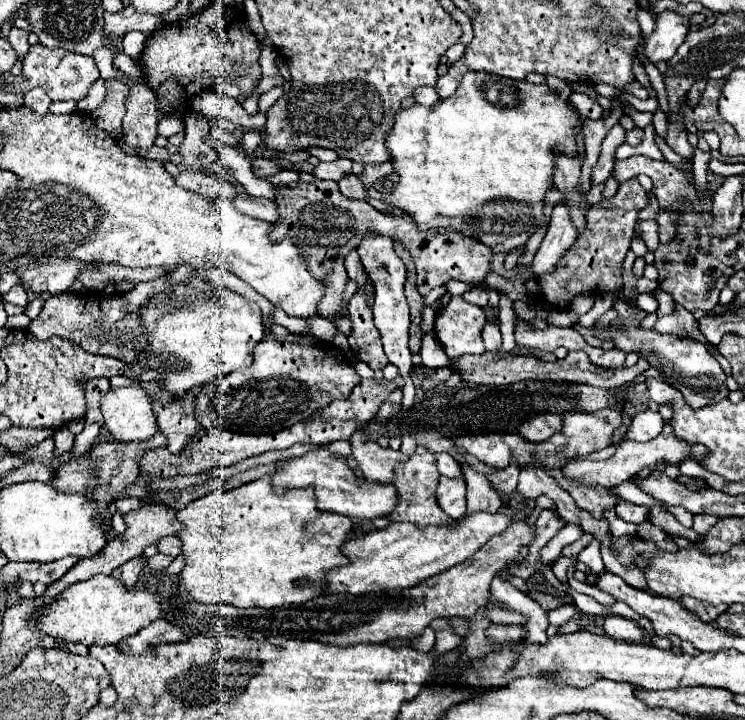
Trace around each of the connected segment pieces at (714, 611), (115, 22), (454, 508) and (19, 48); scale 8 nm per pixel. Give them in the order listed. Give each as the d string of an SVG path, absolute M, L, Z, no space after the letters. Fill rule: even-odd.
M682 596L680 602L684 606L688 606L688 610L692 610L702 622L708 622L708 624L712 624L718 618L718 614L722 614L726 610L726 606L712 606L708 602L700 602L692 596Z
M126 6L116 14L108 14L108 12L104 14L104 34L110 40L122 40L132 30L152 34L162 24L164 24L162 16L156 18L152 14L136 14L136 10L130 10L130 6Z
M442 476L438 490L438 506L454 520L464 518L466 514L466 484L464 480L452 480Z
M12 28L8 34L8 40L10 40L14 52L18 52L18 60L24 60L26 52L28 52L28 32L20 30L20 28Z

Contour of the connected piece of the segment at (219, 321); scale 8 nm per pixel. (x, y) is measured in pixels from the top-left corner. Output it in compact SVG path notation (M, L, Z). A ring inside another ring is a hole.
M194 268L186 282L172 282L164 292L154 294L140 306L140 322L148 334L148 350L144 352L146 366L160 374L160 386L172 394L184 394L194 386L208 384L212 378L220 378L222 374L250 366L252 350L266 332L262 324L262 312L256 302L248 302L224 286L206 282L200 272L202 268Z

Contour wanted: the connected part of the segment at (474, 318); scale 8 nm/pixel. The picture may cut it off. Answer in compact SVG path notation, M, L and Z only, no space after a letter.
M452 296L440 316L436 316L436 336L446 356L456 360L464 354L484 354L486 350L480 338L484 322L484 308L468 304L462 296Z

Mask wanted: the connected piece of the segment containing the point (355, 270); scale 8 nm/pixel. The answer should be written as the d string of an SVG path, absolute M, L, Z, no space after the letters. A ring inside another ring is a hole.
M352 250L352 252L348 254L346 270L348 270L350 280L354 280L354 282L358 284L358 290L364 290L364 288L366 288L366 284L368 284L370 280L368 280L368 276L366 276L364 268L362 268L362 262L360 262L360 258L358 258L358 252L356 252L356 250Z

